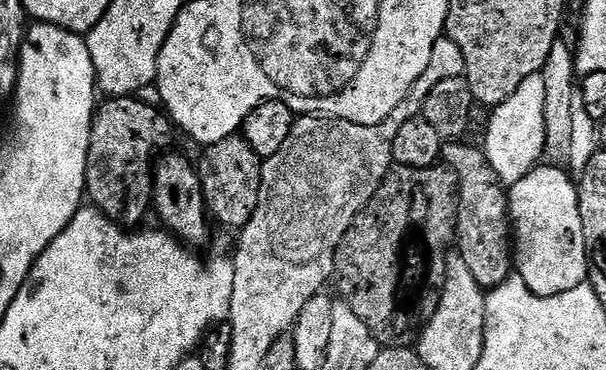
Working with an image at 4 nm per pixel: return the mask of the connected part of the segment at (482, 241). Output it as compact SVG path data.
M448 144L442 150L443 161L460 177L454 242L462 260L466 260L466 268L470 268L480 286L500 286L514 270L514 238L510 233L508 195L500 179L489 168L483 149L460 145L464 144Z

